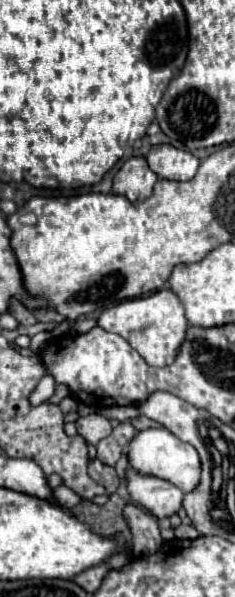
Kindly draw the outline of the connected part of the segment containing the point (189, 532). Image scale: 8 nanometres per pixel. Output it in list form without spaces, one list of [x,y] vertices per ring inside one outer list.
[[[181,524],[179,528],[175,528],[175,536],[177,538],[181,538],[181,540],[193,540],[193,538],[199,538],[201,534],[197,532],[197,528],[195,526],[191,526],[191,524]]]

